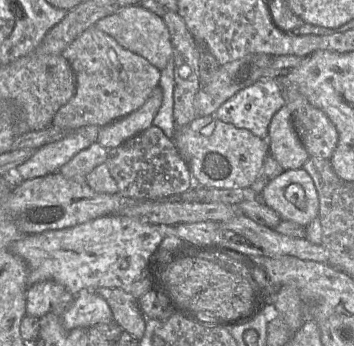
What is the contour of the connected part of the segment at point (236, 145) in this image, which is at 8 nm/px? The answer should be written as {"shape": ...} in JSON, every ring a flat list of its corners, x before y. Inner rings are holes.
{"shape":[[215,115,197,116,186,127,175,132,173,141,188,163,195,184,208,188,250,187,269,153,267,140,248,129,224,122]]}

